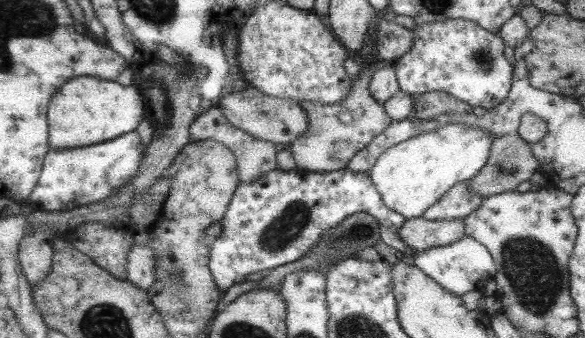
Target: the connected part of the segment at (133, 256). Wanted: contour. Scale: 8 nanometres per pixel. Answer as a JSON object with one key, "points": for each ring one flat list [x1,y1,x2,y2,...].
{"points":[[136,243,130,248,126,262,127,280,148,292,156,282,154,250,150,246]]}

